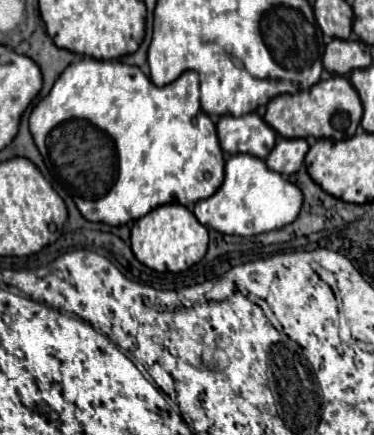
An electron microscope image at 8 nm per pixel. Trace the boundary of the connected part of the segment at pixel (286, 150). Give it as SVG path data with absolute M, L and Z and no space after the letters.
M279 139L279 143L273 147L265 163L271 171L277 171L281 175L291 175L299 171L299 167L303 165L307 151L309 143L305 139Z

